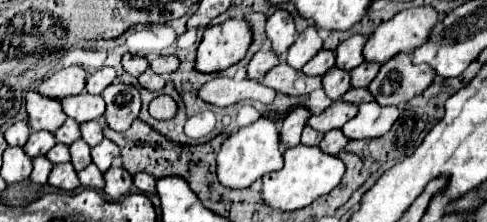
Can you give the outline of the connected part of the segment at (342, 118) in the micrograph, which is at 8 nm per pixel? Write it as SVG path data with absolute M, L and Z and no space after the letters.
M336 102L332 108L324 110L324 114L320 116L310 116L310 120L306 122L310 128L326 134L334 128L342 128L350 118L354 118L358 112L358 106L354 104L342 104L342 102Z

